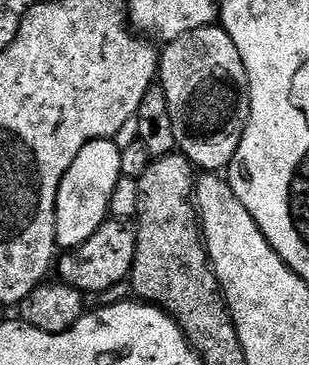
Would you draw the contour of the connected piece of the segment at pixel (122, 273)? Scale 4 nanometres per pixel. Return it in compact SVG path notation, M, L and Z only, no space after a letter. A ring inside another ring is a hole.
M113 217L107 218L105 223L92 233L84 245L72 247L61 252L56 263L56 275L61 282L83 293L103 291L116 285L116 281L129 279L130 270L136 257L136 230L129 222Z

